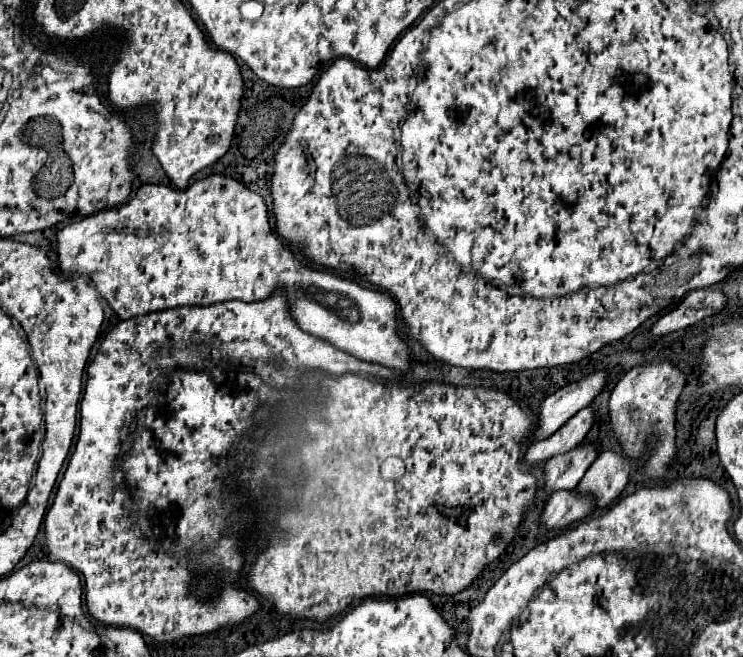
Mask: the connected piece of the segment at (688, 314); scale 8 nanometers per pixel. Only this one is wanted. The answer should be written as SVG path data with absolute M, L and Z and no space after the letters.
M709 288L693 290L681 300L681 304L677 308L663 314L649 328L649 334L651 336L665 336L669 332L687 328L687 326L691 326L707 316L717 314L725 306L725 302L727 302L727 298L719 290L709 290Z

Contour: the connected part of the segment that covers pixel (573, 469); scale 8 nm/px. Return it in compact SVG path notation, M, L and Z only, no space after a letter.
M583 444L569 450L567 454L551 458L543 468L543 490L547 494L553 494L555 490L573 490L597 454L597 446Z

